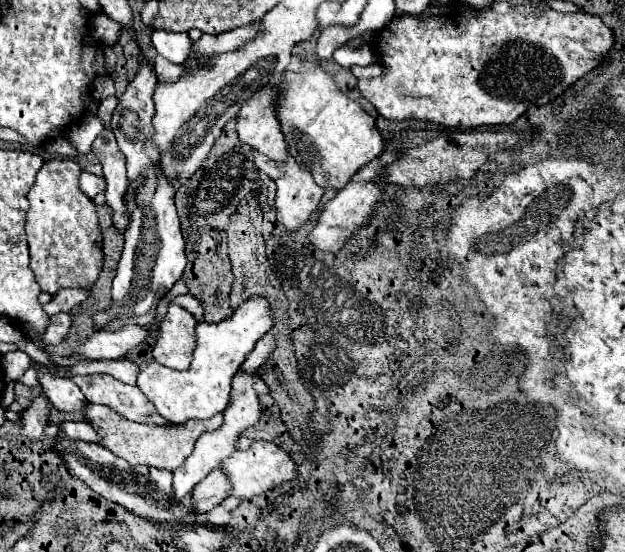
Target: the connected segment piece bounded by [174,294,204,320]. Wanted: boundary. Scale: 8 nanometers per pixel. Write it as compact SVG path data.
M184 294L184 296L178 296L178 298L174 298L174 302L178 304L178 306L182 306L182 308L186 308L196 320L200 320L202 316L204 316L204 308L200 306L200 302L192 296L192 294Z

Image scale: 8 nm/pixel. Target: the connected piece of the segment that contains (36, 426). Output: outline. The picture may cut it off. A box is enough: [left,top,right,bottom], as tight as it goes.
[20,394,50,440]

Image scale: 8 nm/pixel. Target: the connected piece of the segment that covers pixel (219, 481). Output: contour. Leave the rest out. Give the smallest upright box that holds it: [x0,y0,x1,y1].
[192,470,228,514]

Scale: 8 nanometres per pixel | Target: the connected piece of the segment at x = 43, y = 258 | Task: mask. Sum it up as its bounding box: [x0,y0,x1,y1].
[26,158,102,294]

